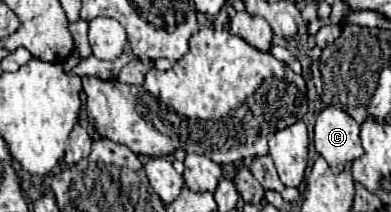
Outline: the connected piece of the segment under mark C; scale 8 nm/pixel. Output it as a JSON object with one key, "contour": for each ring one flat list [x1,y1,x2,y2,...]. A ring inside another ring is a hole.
{"contour":[[326,106,314,126,314,146,318,154,326,158,332,172,344,170,346,162,352,162,364,154,360,144,360,124,336,106]]}

